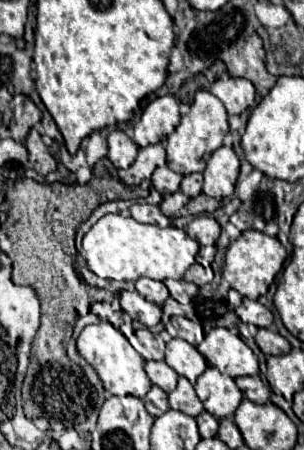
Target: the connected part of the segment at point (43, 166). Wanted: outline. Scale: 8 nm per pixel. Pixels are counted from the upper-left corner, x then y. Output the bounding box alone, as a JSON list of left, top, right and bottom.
[25,129,57,175]

